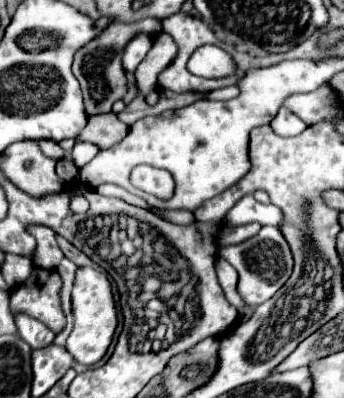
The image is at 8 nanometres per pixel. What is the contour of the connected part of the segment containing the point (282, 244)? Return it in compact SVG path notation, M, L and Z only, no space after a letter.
M262 227L256 237L244 241L244 243L218 247L218 255L222 255L222 259L226 259L232 267L236 267L236 271L240 275L238 293L252 307L268 301L288 281L288 277L292 273L290 247L276 227Z

